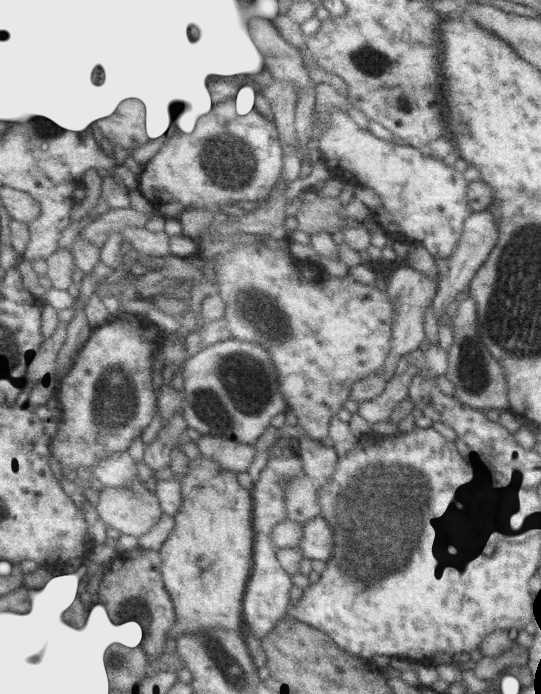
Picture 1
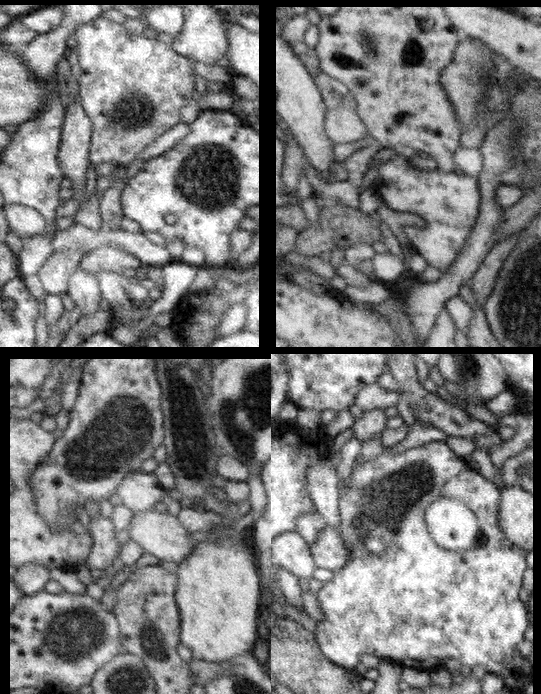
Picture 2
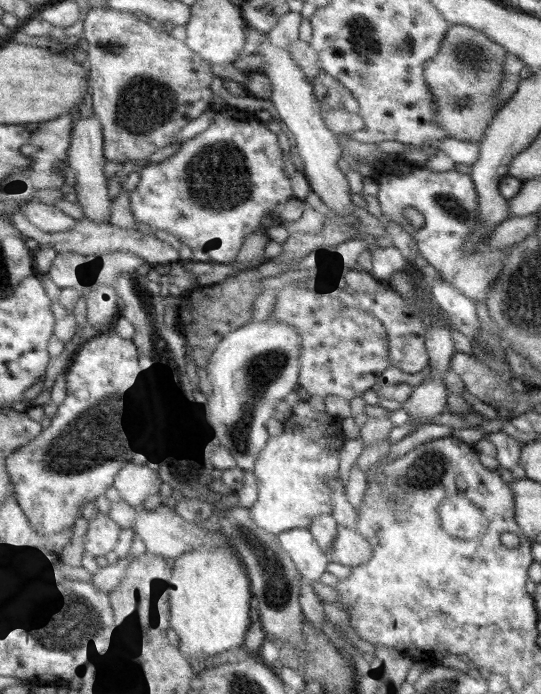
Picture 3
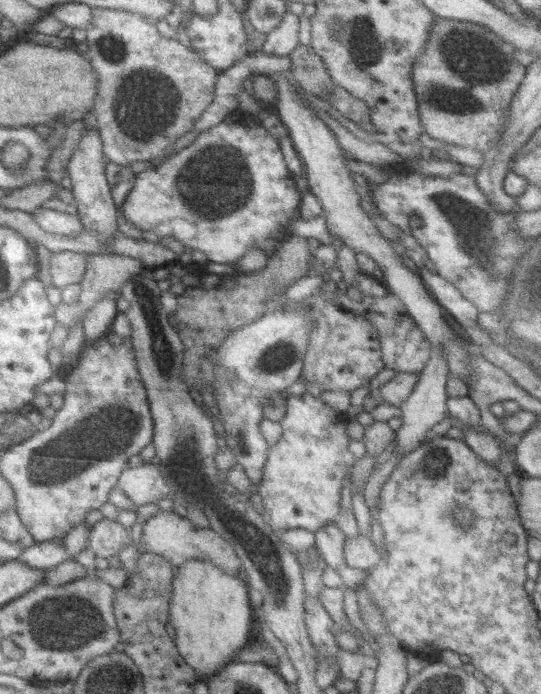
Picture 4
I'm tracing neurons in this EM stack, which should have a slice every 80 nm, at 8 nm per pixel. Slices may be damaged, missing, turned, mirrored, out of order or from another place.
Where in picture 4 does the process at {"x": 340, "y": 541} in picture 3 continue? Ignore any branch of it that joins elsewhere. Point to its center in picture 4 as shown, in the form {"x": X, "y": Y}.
{"x": 359, "y": 552}

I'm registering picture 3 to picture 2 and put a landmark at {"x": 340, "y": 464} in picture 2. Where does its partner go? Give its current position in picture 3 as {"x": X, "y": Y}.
{"x": 348, "y": 458}

